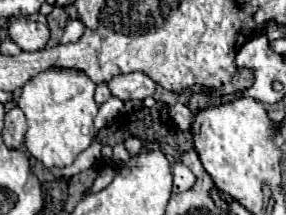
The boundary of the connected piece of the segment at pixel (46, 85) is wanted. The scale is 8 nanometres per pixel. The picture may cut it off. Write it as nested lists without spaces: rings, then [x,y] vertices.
[[[46,70],[32,78],[18,98],[18,106],[28,118],[26,150],[46,168],[70,166],[74,158],[86,150],[96,138],[94,118],[98,106],[94,102],[96,84],[76,70]]]

